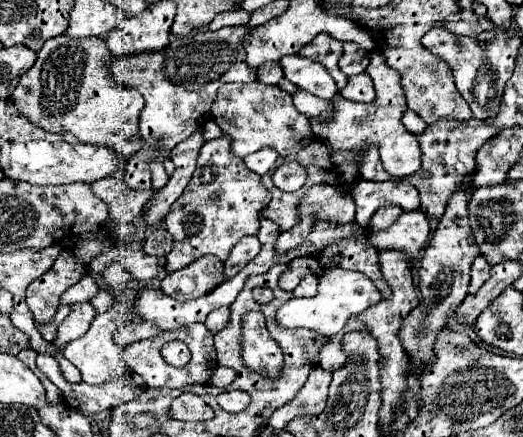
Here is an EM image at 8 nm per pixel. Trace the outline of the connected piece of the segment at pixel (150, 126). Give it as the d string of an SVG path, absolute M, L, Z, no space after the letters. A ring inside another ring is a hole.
M249 25L241 27L221 27L219 31L195 33L189 37L175 37L163 51L143 53L121 57L113 61L111 73L113 77L129 89L135 89L143 95L145 107L139 115L139 133L145 141L145 149L139 151L131 165L125 167L123 179L133 191L153 191L151 173L147 165L153 159L153 145L159 141L167 149L173 149L179 141L185 141L201 123L207 123L211 117L211 103L215 99L217 89L223 83L253 83L257 81L257 69L249 67L245 61L243 39L245 33L253 31ZM137 163L137 165L135 165Z

